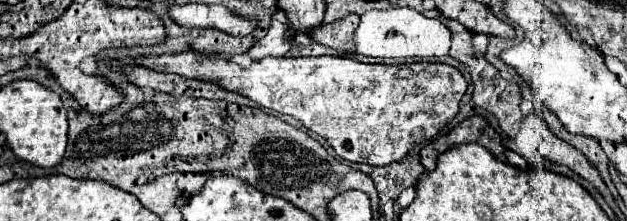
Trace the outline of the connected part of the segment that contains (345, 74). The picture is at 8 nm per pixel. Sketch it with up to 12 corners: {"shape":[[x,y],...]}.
{"shape":[[167,53],[293,115],[345,161],[387,165],[433,139],[467,81],[443,63]]}

